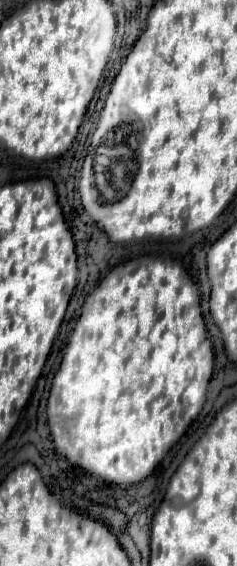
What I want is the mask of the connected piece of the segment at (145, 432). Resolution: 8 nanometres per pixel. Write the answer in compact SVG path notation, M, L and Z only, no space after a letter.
M139 257L111 269L87 297L53 379L47 419L57 451L75 467L109 483L135 485L147 479L201 413L213 371L213 351L199 311L199 289L189 273L169 259Z

